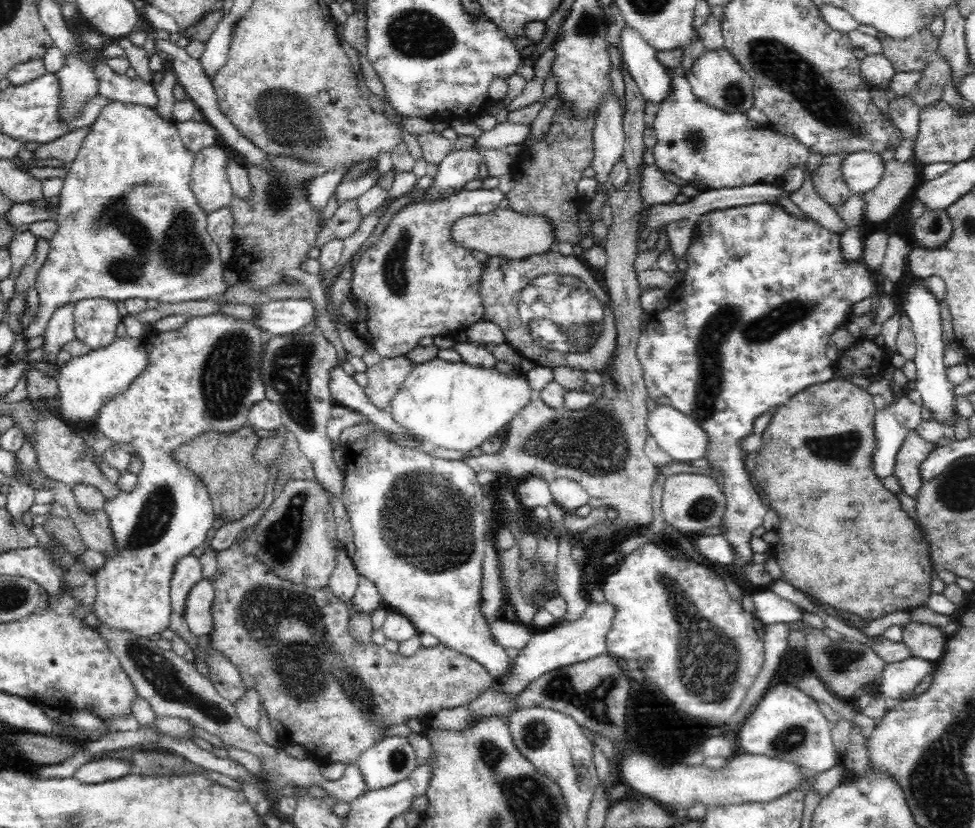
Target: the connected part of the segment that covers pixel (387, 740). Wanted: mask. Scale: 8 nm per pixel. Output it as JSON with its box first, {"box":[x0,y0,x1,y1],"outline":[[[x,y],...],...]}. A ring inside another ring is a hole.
{"box":[356,737,416,791],"outline":[[[384,737],[362,752],[356,765],[364,777],[366,791],[380,790],[404,781],[416,768],[416,755],[406,737]]]}

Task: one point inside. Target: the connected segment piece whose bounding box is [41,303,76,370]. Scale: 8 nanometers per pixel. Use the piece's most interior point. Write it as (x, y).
(60, 330)

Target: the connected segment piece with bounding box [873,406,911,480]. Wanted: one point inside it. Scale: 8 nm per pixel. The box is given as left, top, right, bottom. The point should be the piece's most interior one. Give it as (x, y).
(889, 434)

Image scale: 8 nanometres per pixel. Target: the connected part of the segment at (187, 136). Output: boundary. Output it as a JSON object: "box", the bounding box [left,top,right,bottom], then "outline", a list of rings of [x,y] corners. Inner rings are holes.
{"box":[174,120,218,155],"outline":[[[188,120],[185,122],[174,121],[174,124],[177,126],[182,145],[193,155],[202,152],[203,148],[216,145],[218,133],[207,123]]]}

